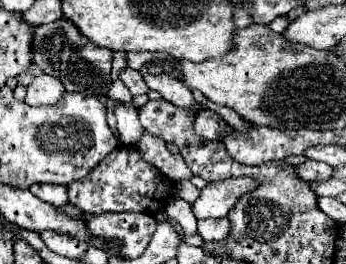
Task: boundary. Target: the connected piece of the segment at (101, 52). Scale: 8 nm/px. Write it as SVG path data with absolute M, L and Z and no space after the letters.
M58 19L48 25L38 25L32 29L32 63L38 65L44 73L56 75L66 91L96 95L100 101L108 97L110 91L110 69L112 69L112 51L104 47L96 47L88 41L70 21Z

